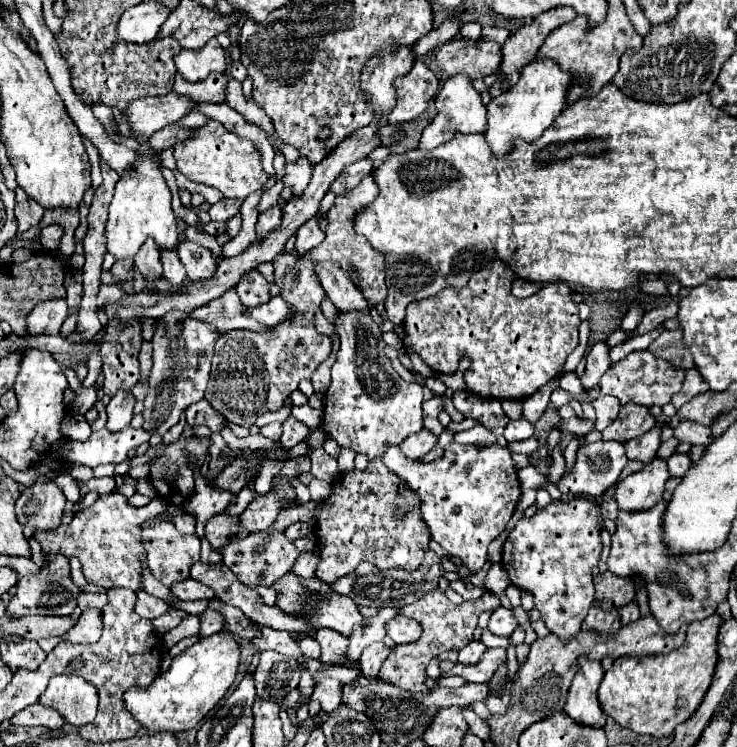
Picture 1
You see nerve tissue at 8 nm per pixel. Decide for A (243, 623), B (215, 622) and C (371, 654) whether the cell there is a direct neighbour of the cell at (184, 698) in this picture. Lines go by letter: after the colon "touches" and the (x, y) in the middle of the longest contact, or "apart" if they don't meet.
A: touches (233, 634)
B: touches (211, 634)
C: apart

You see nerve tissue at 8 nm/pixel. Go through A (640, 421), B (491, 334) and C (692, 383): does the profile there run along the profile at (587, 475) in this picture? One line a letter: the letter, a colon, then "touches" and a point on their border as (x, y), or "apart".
A: touches (613, 440)
B: apart
C: apart

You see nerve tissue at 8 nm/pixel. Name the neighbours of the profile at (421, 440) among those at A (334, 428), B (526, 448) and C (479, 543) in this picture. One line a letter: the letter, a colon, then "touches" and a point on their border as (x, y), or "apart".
A: touches (411, 434)
B: apart
C: touches (407, 455)

